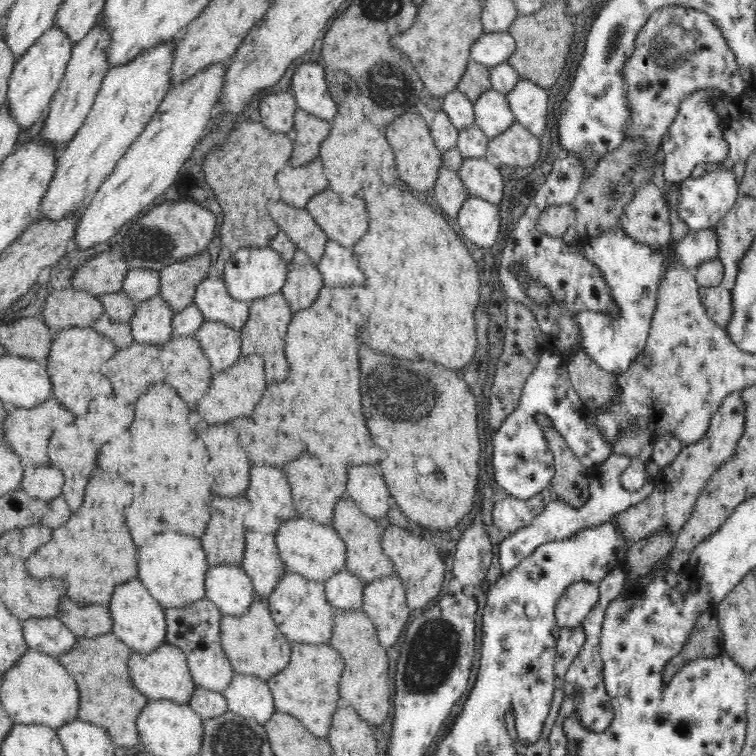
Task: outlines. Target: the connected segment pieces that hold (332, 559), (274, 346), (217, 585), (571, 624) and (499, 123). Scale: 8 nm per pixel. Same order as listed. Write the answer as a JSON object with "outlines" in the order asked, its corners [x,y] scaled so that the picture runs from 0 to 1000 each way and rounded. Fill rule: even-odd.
{"outlines":[[[[392,683],[368,696],[362,705],[370,739],[381,757],[399,761],[415,770],[458,754],[456,720],[439,694],[427,694],[405,684]]],[[[368,386],[332,398],[328,423],[317,434],[319,467],[343,468],[352,479],[349,481],[352,495],[354,497],[365,495],[365,500],[354,500],[354,505],[370,505],[381,497],[381,476],[376,468],[376,447],[386,418],[385,405],[378,393],[373,386]]],[[[290,747],[280,749],[270,762],[271,788],[290,806],[292,812],[317,813],[328,808],[329,798],[340,791],[333,769],[320,750]]],[[[778,769],[757,772],[734,802],[735,825],[746,832],[762,831],[780,812],[791,792],[792,774],[778,772]]],[[[653,118],[638,122],[626,135],[626,156],[647,184],[683,163],[669,126]]]]}

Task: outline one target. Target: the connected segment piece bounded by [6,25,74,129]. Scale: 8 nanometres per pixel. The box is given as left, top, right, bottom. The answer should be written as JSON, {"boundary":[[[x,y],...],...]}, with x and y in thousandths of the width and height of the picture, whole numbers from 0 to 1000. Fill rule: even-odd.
{"boundary":[[[70,33],[46,53],[26,79],[21,81],[13,101],[8,134],[13,134],[16,152],[21,155],[29,169],[38,171],[42,165],[54,161],[56,148],[65,144],[66,134],[86,99],[97,61],[93,46],[82,36]]]}

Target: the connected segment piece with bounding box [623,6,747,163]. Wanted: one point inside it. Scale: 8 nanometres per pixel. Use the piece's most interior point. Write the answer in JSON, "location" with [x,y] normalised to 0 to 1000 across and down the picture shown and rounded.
{"location":[898,67]}

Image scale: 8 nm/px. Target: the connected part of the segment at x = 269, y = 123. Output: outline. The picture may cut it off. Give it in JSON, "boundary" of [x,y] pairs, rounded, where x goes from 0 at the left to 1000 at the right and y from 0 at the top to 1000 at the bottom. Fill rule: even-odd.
{"boundary":[[[365,120],[345,130],[343,149],[345,161],[358,173],[366,176],[386,176],[388,152],[396,143],[388,123]]]}

